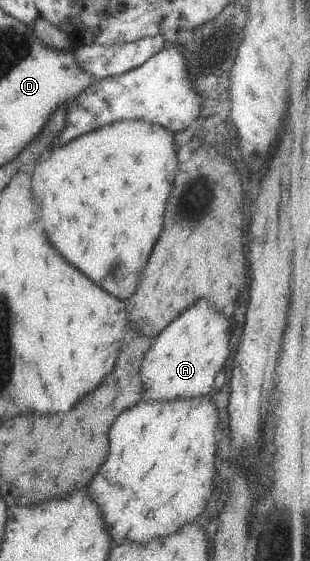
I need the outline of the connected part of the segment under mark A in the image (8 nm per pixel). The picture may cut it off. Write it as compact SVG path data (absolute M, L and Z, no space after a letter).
M199 298L189 306L187 310L182 310L172 319L165 328L162 328L155 336L155 342L151 348L145 352L141 368L139 368L139 378L141 378L141 390L143 390L143 401L174 401L177 399L203 397L203 394L211 392L213 378L217 376L223 368L227 356L229 356L229 326L231 320L219 314L205 298Z

